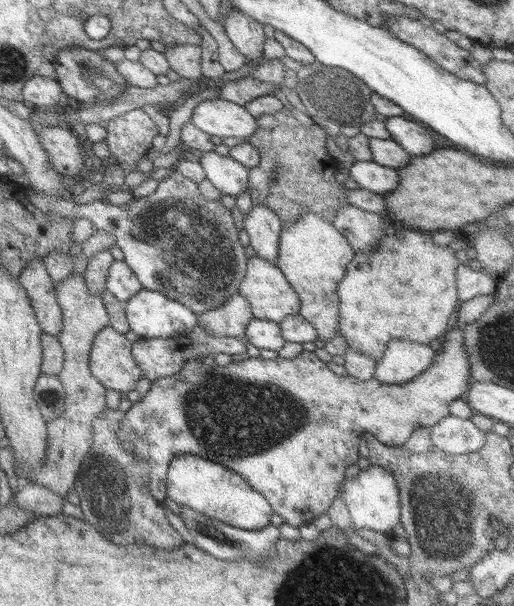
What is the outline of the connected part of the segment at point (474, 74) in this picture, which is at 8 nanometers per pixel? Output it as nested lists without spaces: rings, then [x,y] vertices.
[[[388,16],[384,20],[384,28],[391,31],[399,40],[406,42],[407,45],[413,46],[419,51],[423,51],[423,54],[439,65],[439,67],[442,67],[443,70],[447,70],[447,72],[462,80],[485,86],[483,64],[478,62],[471,55],[471,52],[461,49],[453,41],[445,37],[444,34],[435,31],[435,29],[431,27],[425,27],[425,25],[418,20],[402,16]]]

